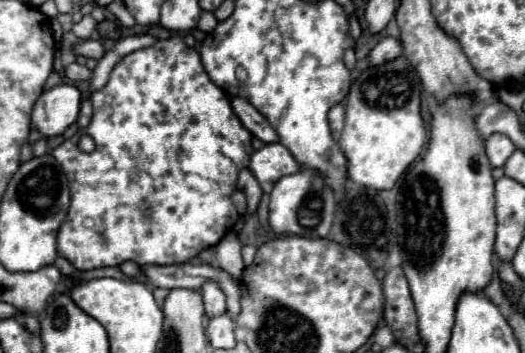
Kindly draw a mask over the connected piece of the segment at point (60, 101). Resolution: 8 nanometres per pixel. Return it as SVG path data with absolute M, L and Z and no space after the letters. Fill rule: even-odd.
M56 85L44 91L32 109L32 127L44 137L62 135L80 113L80 91L74 85Z

